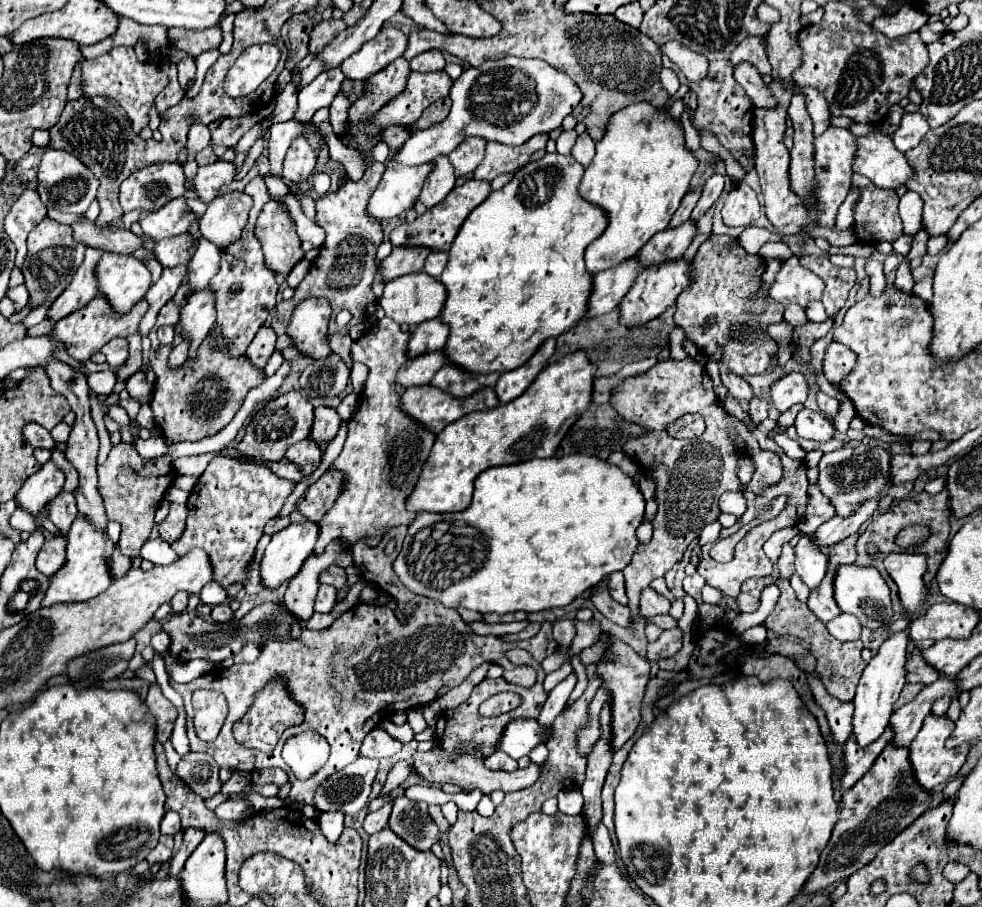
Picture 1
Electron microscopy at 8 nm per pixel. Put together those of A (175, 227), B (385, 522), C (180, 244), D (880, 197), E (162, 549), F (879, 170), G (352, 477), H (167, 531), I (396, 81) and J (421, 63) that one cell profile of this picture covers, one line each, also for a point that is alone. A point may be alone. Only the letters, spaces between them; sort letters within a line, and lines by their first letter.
A
B G
C
D
E
F
H
I
J

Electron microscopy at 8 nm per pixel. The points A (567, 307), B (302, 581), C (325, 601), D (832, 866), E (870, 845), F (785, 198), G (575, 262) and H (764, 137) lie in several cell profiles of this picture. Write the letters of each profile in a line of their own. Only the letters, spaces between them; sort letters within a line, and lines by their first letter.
A G
B
C
D E
F H

